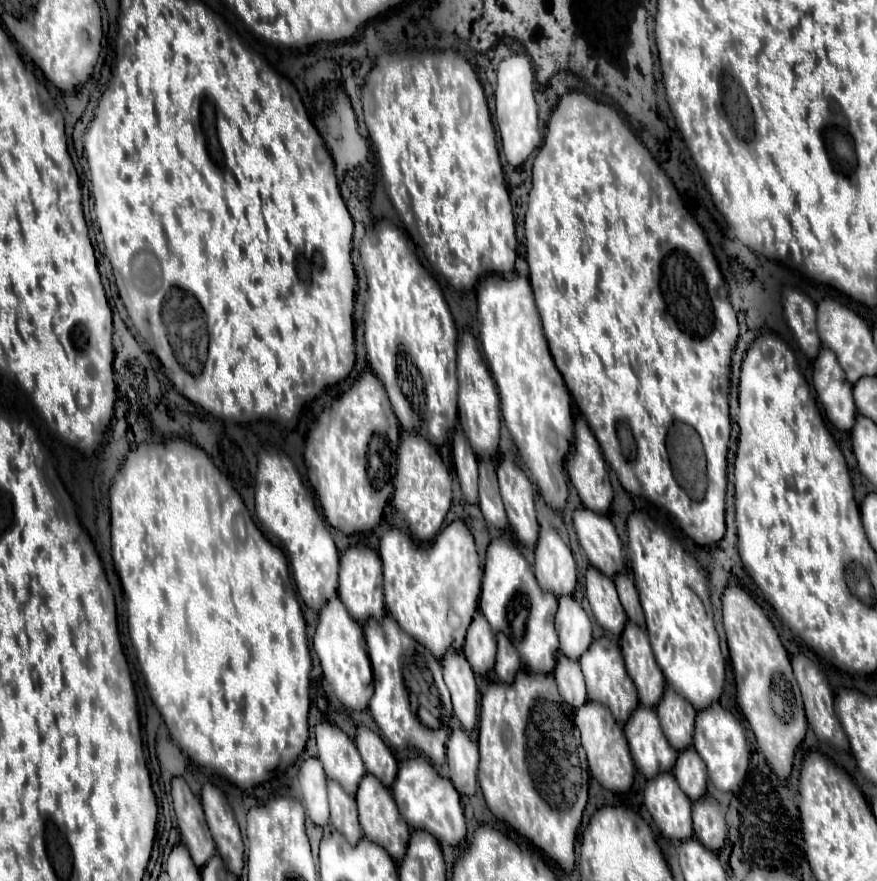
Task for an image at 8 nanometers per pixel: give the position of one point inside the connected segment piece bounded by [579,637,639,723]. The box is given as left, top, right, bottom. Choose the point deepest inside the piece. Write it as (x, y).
(607, 681)

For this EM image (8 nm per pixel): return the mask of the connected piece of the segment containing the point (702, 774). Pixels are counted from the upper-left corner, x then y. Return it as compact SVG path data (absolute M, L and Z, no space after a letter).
M693 747L679 751L677 763L673 767L673 775L677 777L677 783L691 801L697 801L697 797L705 795L707 769L705 769L705 761Z

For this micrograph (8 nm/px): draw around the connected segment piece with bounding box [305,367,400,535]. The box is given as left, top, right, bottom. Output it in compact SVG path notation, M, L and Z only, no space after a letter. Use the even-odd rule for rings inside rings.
M365 367L355 385L317 417L309 431L309 455L305 447L305 461L315 471L315 491L319 495L323 515L345 535L371 531L379 525L383 509L391 497L391 493L375 489L367 477L367 445L375 433L393 441L400 438L400 426L385 385L377 379L371 367Z

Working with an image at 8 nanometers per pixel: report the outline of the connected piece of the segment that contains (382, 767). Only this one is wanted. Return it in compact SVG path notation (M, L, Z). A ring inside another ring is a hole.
M359 727L355 745L363 757L369 773L373 773L385 787L391 787L397 777L397 759L393 757L387 743L369 727Z

